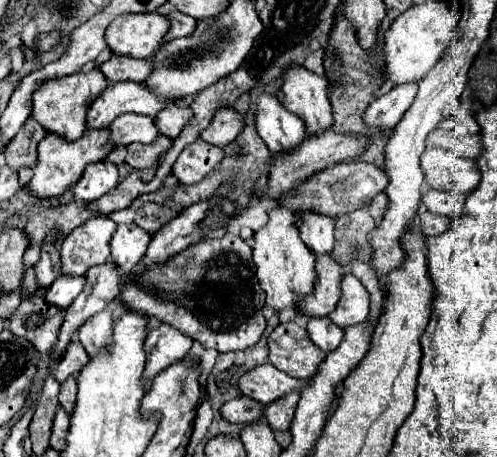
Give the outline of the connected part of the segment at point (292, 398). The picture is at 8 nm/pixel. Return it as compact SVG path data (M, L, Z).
M292 392L292 394L284 396L282 400L276 400L274 404L268 404L264 408L264 418L268 420L268 424L274 430L288 432L290 430L290 424L294 420L294 412L296 412L298 400L300 400L300 394L298 392Z

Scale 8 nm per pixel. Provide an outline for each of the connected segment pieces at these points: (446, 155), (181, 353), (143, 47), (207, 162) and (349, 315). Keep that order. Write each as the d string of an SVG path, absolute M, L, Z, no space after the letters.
M428 148L420 162L424 168L424 178L434 190L470 194L480 182L480 168L476 160L460 158L450 150Z
M160 324L158 328L152 328L144 342L146 368L142 380L146 384L152 384L158 372L166 370L170 364L176 364L178 360L184 360L190 354L192 342L194 340L190 340L190 336L178 332L170 324Z
M122 14L106 30L106 44L122 56L150 58L170 30L164 14Z
M196 140L194 144L186 146L184 152L178 156L178 160L172 166L172 174L182 184L198 184L210 172L216 170L216 166L222 162L222 158L224 158L222 148L210 146L204 140Z
M346 274L342 280L342 298L334 312L330 314L332 322L336 322L340 328L348 328L354 324L362 324L370 310L366 288L360 284L360 280L354 274Z

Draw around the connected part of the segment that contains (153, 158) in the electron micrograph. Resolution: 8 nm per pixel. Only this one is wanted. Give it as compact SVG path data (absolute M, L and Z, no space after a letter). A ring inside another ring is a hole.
M158 136L152 144L128 144L126 164L132 168L156 168L172 142L174 140L168 136Z

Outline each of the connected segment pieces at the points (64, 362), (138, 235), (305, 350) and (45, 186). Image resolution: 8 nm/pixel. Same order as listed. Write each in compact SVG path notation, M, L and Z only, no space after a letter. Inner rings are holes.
M78 340L70 342L66 348L64 358L60 360L60 364L56 366L54 378L58 382L64 382L68 376L78 376L78 372L82 372L82 368L88 364L88 354L82 348L82 344Z
M118 224L112 240L110 240L110 248L112 248L112 258L114 264L118 264L120 274L130 274L138 262L142 260L146 246L150 242L150 234L146 230L142 230L136 224Z
M296 322L278 324L268 336L268 348L270 364L300 380L310 380L310 376L318 374L318 368L326 358L326 352L320 352L306 328Z
M106 128L86 130L84 136L80 136L78 140L72 140L72 142L62 140L62 136L48 134L38 144L38 164L32 168L34 176L28 182L28 188L38 198L60 196L62 192L66 192L70 186L74 186L78 182L78 178L82 176L86 164L104 160L112 150L114 150L114 146L110 144L110 130L106 130Z

